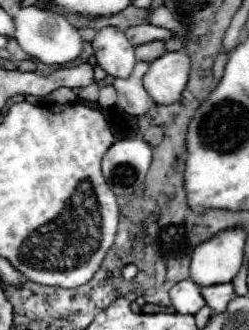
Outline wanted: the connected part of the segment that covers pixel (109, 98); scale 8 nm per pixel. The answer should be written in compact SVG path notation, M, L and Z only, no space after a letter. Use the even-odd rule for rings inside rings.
M104 86L104 88L100 88L98 104L100 104L102 108L110 108L110 106L116 104L116 92L114 92L114 86Z

